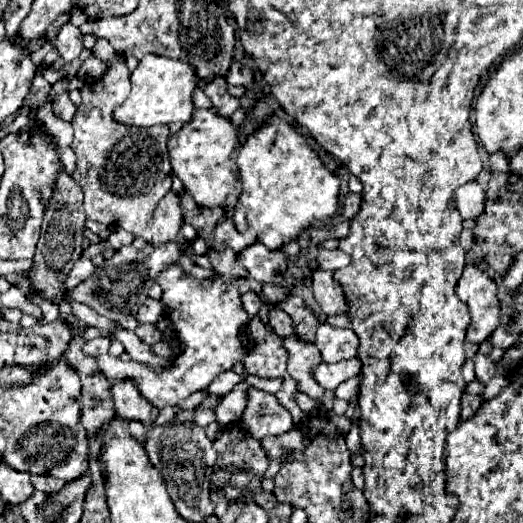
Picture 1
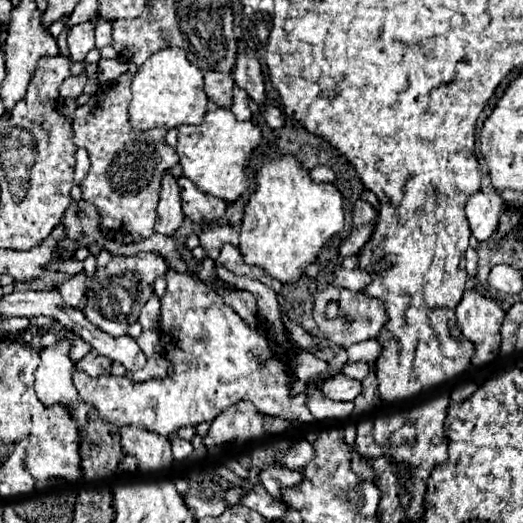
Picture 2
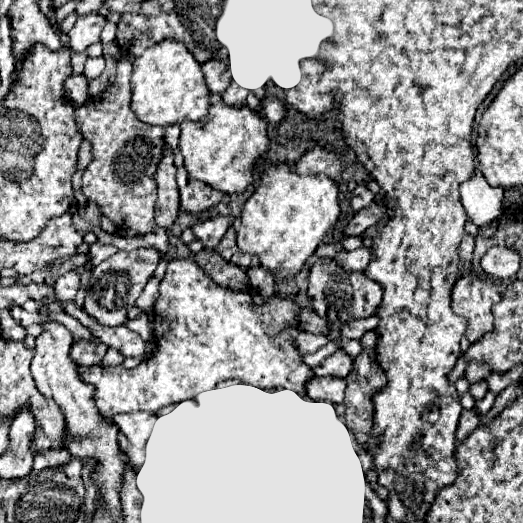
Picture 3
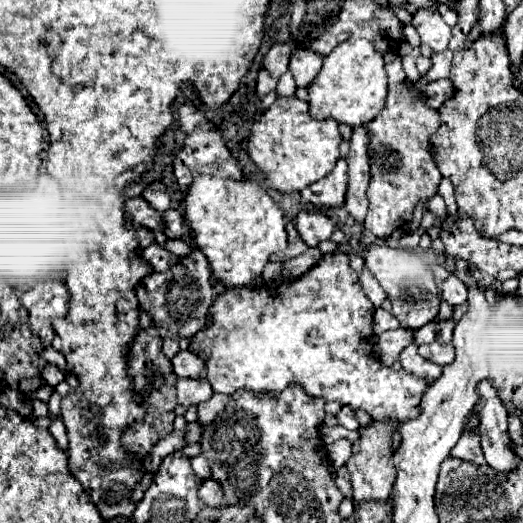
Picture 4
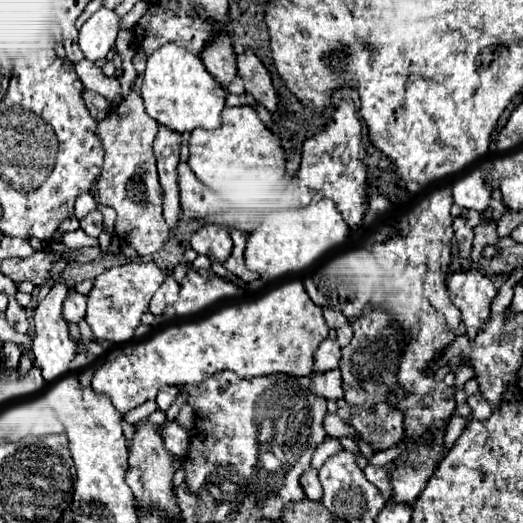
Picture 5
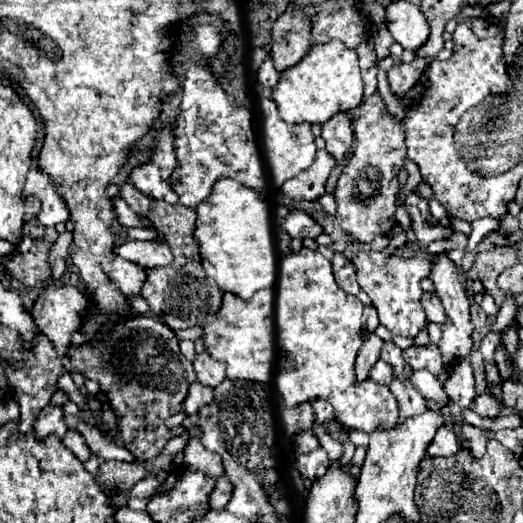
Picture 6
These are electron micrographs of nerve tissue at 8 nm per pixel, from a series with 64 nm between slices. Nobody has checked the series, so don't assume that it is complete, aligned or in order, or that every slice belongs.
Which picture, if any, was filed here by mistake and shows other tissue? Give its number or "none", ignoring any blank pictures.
none

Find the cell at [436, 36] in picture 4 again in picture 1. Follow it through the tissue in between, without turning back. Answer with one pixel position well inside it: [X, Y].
[70, 41]

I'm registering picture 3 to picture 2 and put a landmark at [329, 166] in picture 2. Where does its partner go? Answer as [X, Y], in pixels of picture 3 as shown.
[326, 157]

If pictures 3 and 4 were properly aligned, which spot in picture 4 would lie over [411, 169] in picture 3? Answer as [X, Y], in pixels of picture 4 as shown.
[111, 169]

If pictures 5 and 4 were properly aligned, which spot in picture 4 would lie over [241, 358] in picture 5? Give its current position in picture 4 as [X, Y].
[273, 375]

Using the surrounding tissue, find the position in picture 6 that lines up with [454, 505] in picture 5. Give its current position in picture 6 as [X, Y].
[73, 513]

